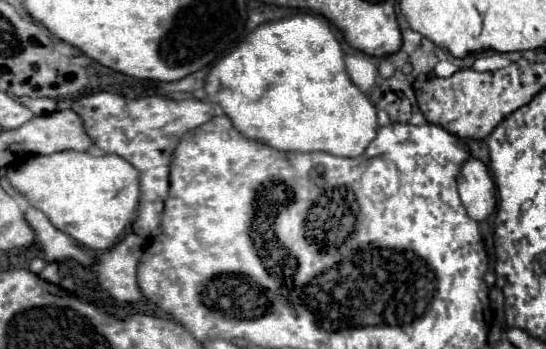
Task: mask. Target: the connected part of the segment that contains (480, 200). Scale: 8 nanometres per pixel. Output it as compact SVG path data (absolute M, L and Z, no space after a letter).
M469 159L459 177L459 197L475 221L485 221L495 211L495 183L489 169L479 159Z

